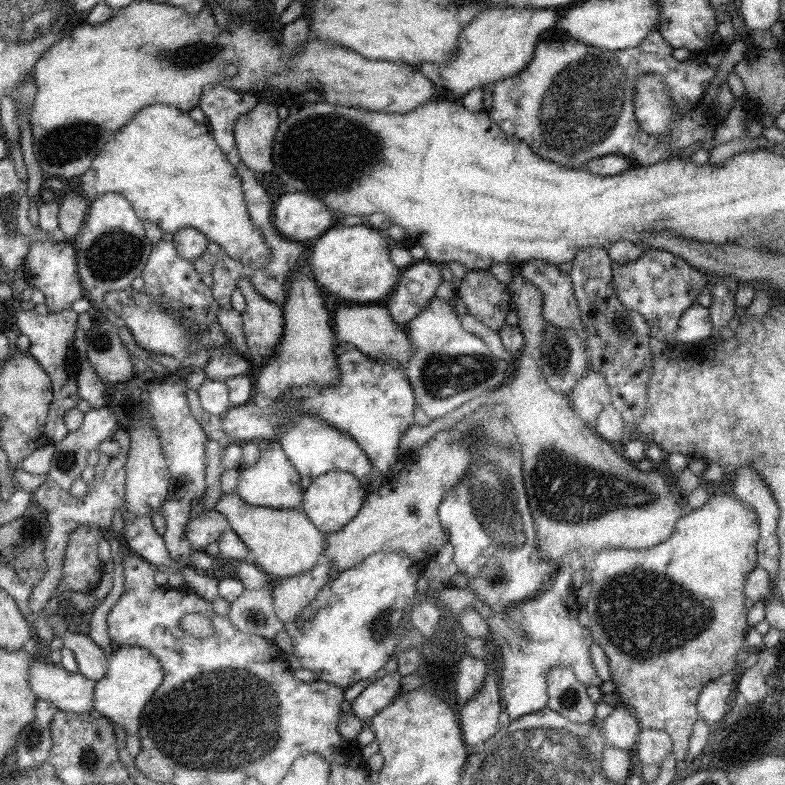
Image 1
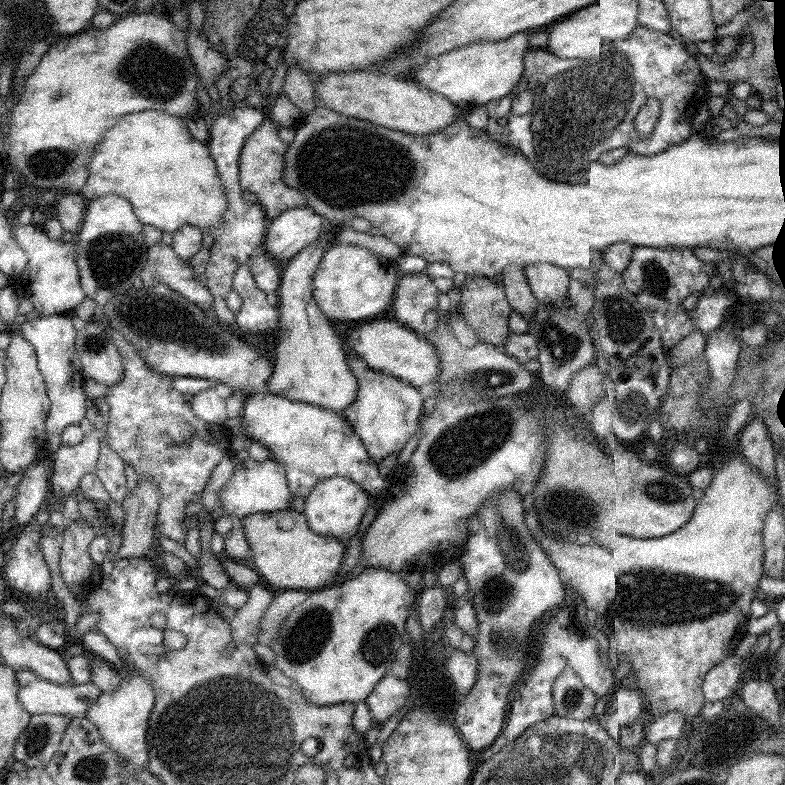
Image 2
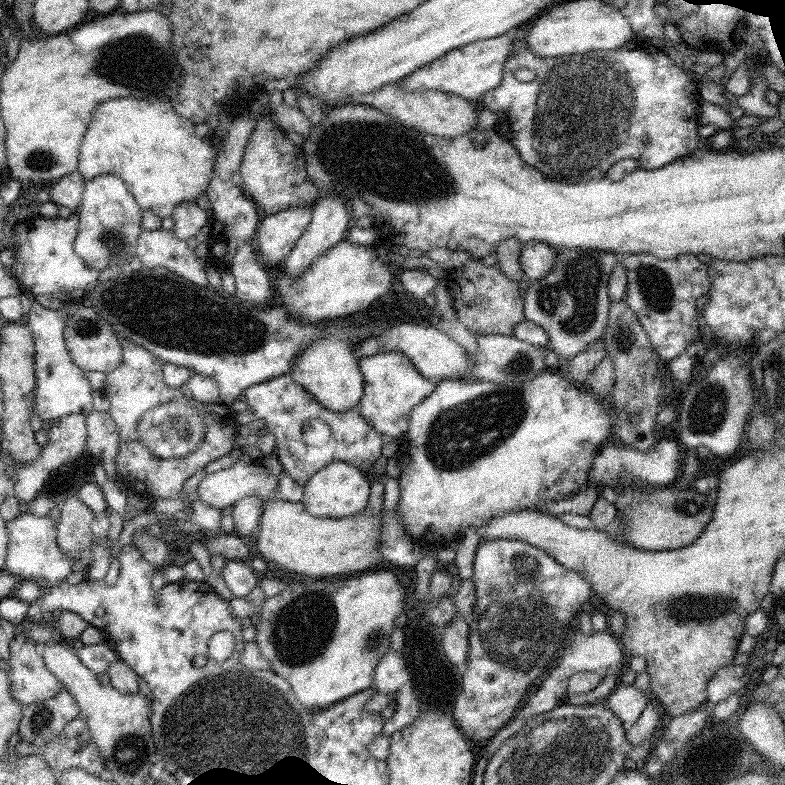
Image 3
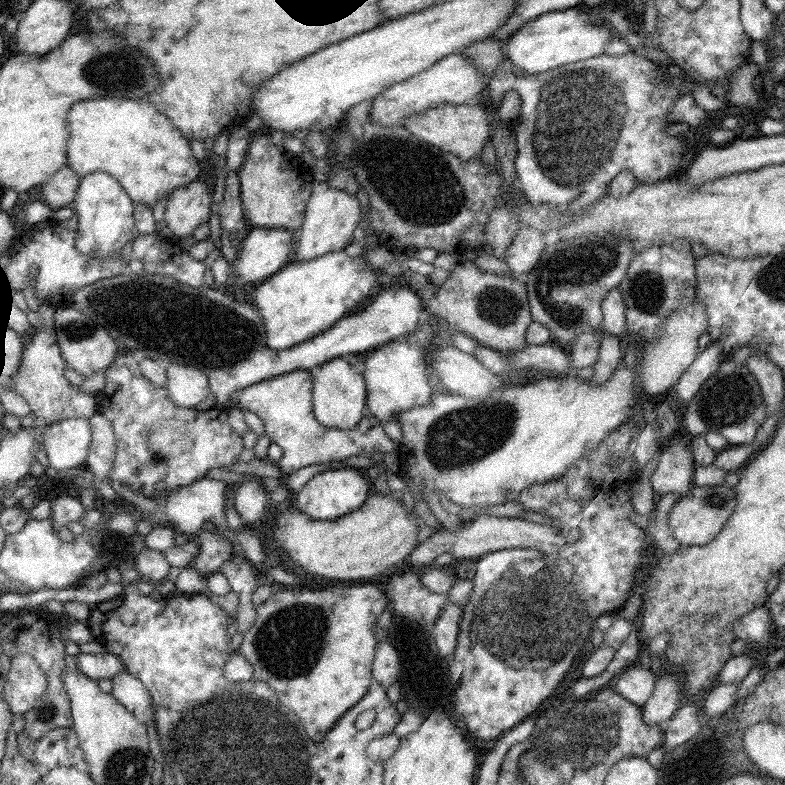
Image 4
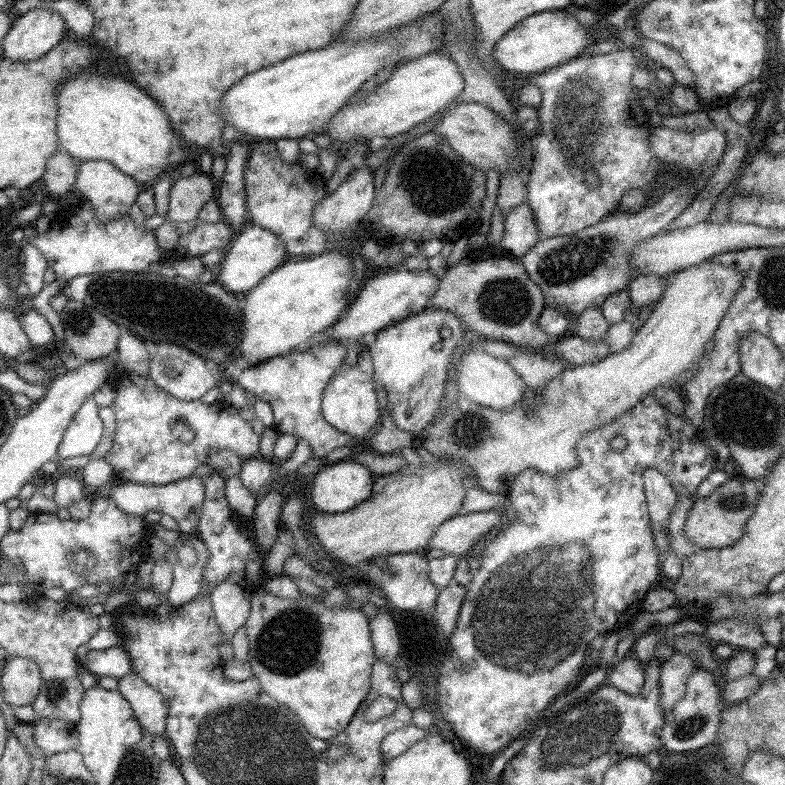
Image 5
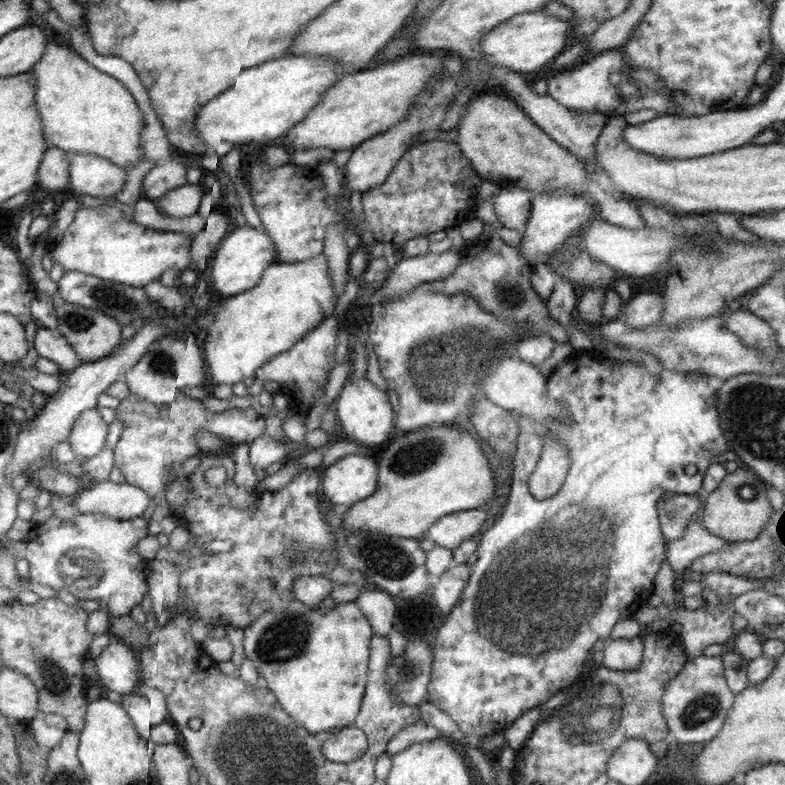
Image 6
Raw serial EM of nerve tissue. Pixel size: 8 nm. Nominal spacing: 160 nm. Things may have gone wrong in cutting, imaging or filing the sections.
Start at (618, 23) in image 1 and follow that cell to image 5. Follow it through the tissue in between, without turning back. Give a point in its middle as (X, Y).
(542, 41)

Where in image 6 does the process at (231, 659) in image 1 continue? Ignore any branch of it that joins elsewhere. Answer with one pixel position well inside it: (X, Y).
(250, 754)

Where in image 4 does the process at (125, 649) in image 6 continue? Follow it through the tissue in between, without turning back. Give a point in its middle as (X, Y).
(97, 666)

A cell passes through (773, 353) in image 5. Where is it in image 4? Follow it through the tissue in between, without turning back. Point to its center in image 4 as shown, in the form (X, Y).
(770, 379)

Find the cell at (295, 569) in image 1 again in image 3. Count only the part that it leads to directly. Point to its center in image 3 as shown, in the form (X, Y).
(287, 536)

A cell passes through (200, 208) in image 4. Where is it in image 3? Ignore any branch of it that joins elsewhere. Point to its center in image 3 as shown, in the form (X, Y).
(187, 218)

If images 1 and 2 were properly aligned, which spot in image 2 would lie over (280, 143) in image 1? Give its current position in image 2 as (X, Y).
(280, 153)

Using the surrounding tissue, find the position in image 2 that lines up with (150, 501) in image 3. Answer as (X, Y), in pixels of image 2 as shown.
(150, 511)

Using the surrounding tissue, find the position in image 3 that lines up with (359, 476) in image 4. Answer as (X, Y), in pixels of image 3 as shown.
(363, 470)

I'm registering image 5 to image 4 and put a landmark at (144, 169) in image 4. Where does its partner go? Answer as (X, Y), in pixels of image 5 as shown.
(148, 163)

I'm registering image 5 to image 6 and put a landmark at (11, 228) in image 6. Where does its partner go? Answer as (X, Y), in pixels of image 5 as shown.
(12, 221)

